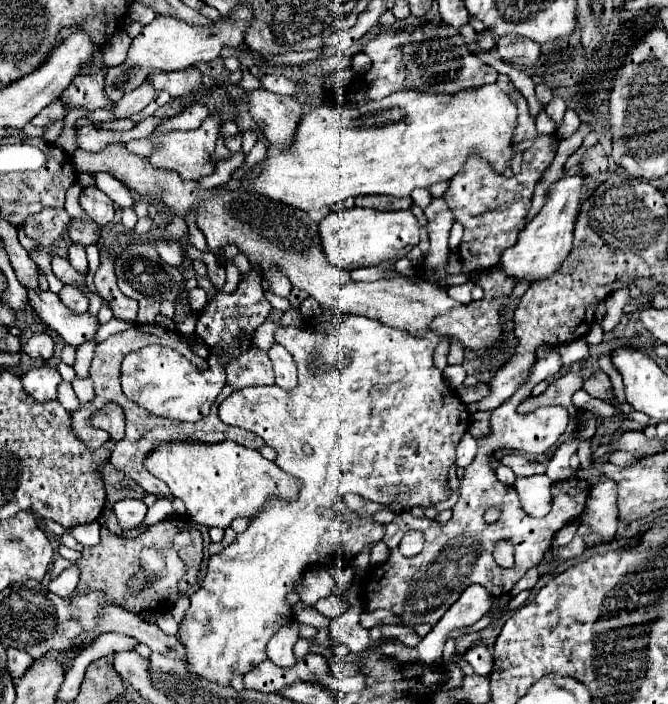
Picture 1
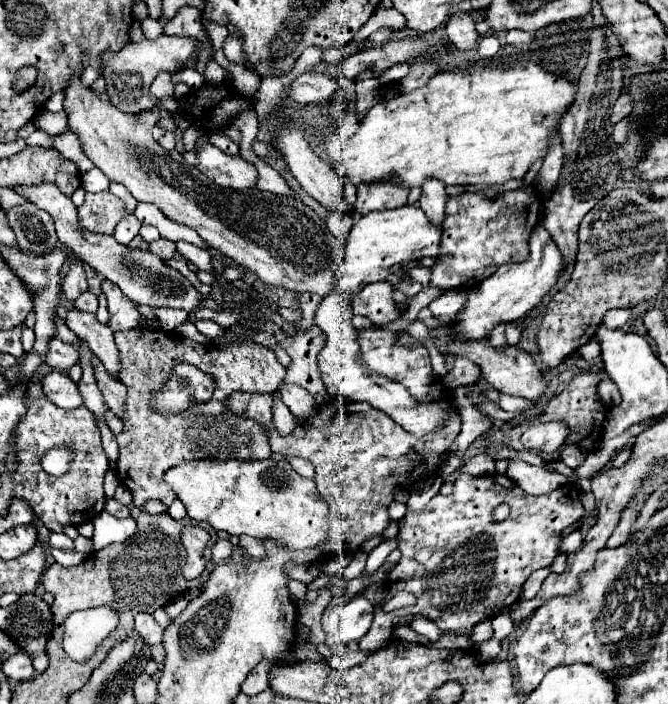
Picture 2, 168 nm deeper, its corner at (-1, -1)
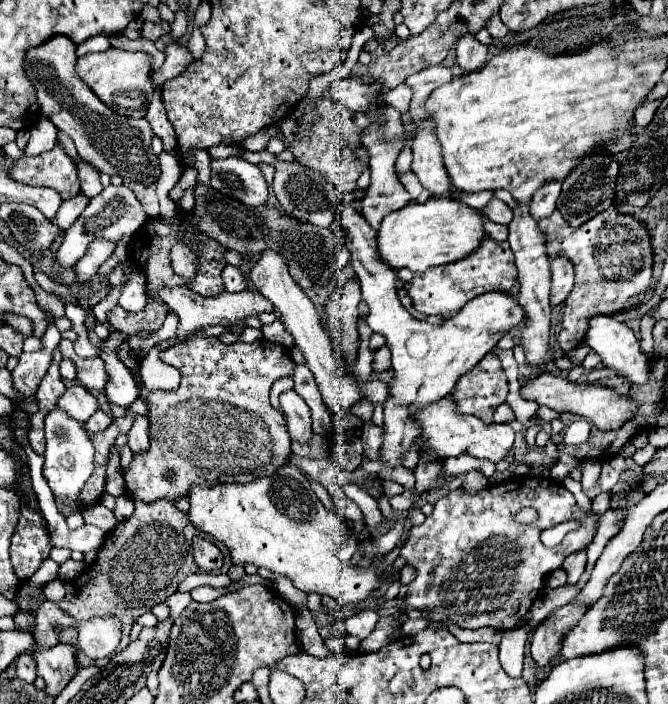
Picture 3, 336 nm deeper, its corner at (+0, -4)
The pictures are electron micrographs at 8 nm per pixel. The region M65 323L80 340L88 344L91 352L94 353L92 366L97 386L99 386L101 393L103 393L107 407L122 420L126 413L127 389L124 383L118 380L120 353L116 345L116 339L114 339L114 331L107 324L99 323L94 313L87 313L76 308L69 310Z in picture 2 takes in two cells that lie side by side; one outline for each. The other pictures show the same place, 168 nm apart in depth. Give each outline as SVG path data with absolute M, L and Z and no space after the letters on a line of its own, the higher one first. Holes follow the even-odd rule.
M70 309L65 323L80 340L90 347L103 367L112 378L118 380L120 370L120 353L114 339L114 331L107 324L99 323L94 313Z
M96 356L92 358L92 366L97 386L103 393L107 407L122 420L126 413L126 386L121 381L112 378Z

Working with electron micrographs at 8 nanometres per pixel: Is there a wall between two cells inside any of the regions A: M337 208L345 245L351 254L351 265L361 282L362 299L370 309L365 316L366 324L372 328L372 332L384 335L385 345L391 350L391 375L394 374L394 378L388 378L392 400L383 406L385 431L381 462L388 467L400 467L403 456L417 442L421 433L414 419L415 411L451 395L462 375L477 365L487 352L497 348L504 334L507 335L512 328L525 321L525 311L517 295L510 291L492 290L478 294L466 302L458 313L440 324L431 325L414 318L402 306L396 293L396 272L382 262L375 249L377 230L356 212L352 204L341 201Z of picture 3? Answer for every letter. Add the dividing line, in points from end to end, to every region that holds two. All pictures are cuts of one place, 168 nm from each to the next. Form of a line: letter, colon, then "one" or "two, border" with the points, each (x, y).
A: one

